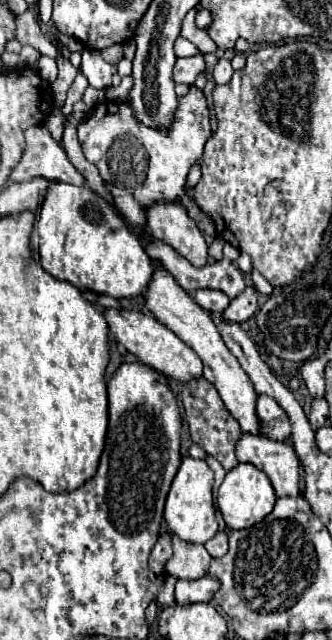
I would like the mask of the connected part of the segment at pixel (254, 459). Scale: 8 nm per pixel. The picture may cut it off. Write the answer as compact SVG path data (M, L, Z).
M242 434L240 440L236 442L236 458L238 462L250 462L256 468L264 470L278 496L298 496L300 494L298 492L298 458L294 454L294 448L288 442L268 440L266 436Z

